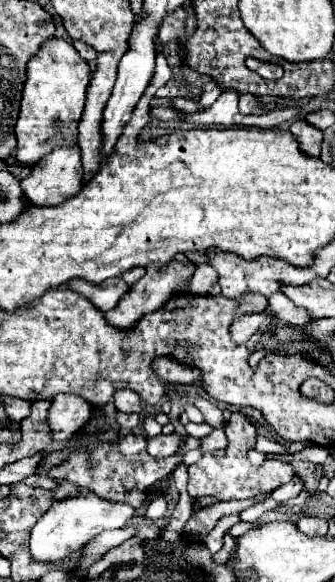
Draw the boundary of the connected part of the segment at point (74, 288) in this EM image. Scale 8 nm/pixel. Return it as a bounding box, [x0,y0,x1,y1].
[67,278,129,312]

